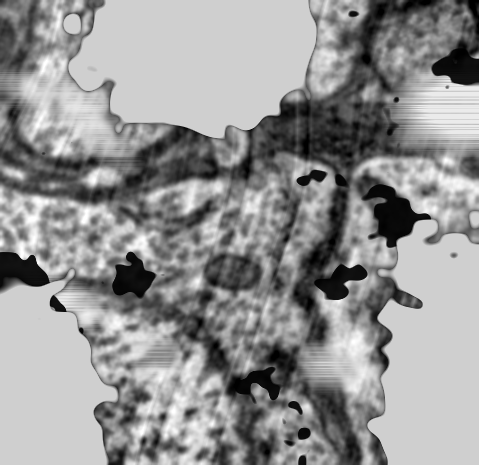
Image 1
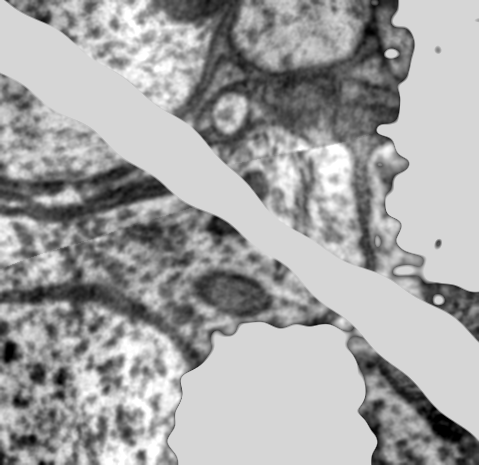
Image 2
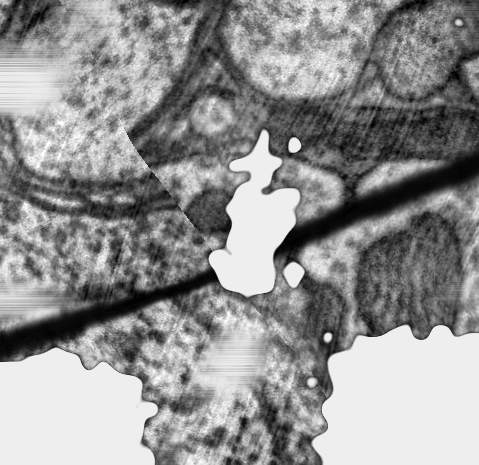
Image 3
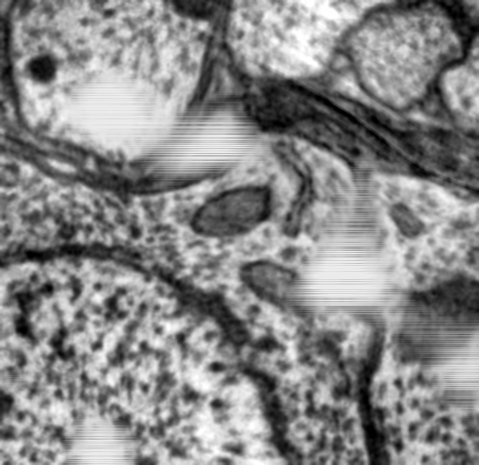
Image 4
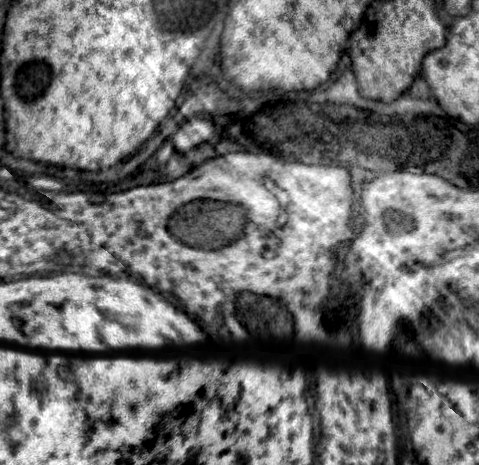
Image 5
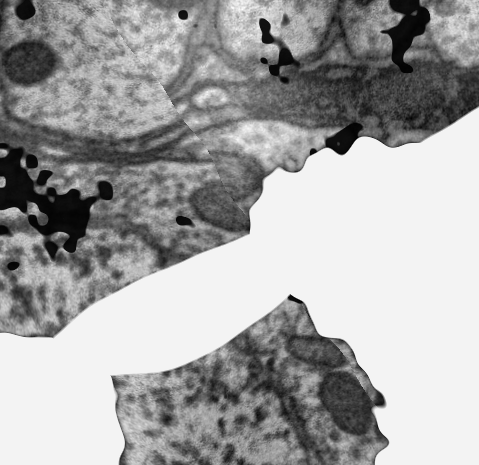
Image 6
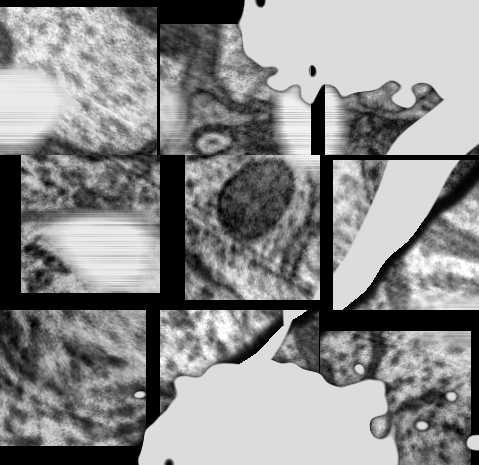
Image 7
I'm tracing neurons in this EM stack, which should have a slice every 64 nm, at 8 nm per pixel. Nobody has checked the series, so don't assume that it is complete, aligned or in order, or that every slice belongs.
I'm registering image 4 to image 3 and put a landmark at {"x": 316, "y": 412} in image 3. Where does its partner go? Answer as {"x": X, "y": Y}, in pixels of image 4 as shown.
{"x": 313, "y": 399}

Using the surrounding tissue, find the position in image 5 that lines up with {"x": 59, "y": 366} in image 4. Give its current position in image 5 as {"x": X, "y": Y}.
{"x": 70, "y": 364}

